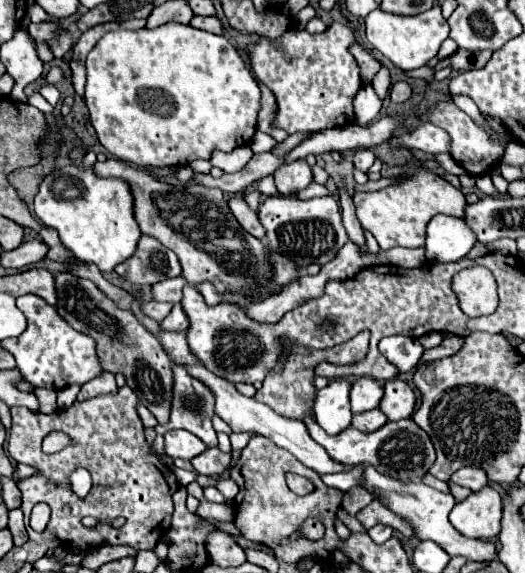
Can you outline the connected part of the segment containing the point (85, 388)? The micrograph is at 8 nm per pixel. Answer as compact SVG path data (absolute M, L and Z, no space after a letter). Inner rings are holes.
M101 374L99 378L93 378L91 382L81 386L81 392L77 394L77 400L87 400L99 394L117 394L119 388L115 384L115 376L113 374Z

